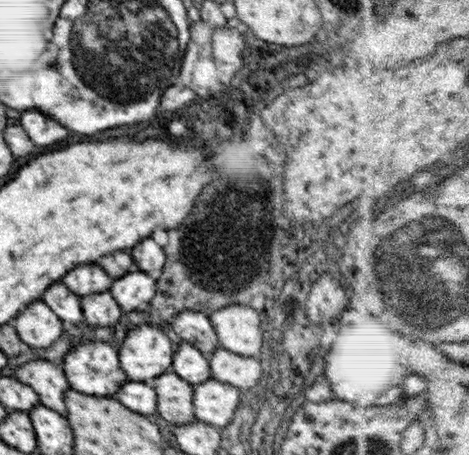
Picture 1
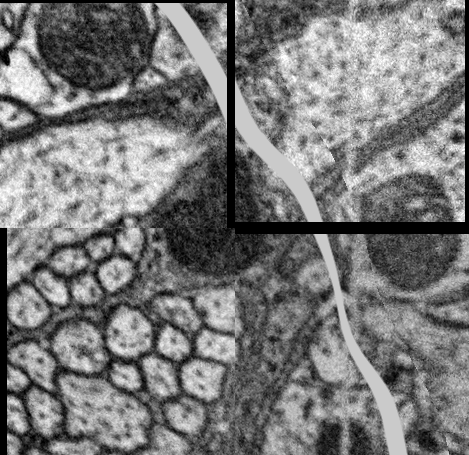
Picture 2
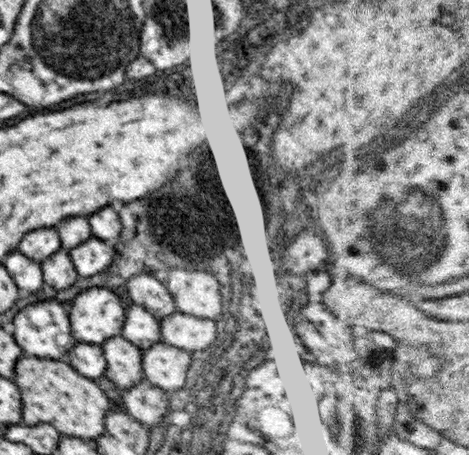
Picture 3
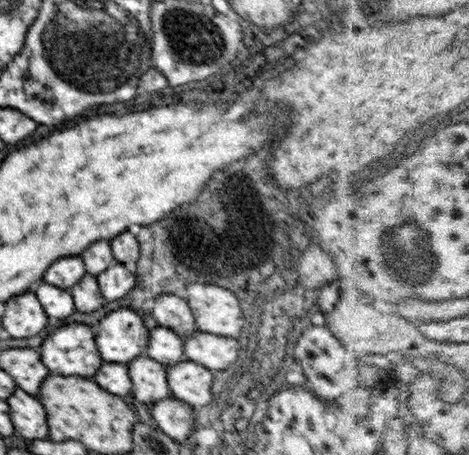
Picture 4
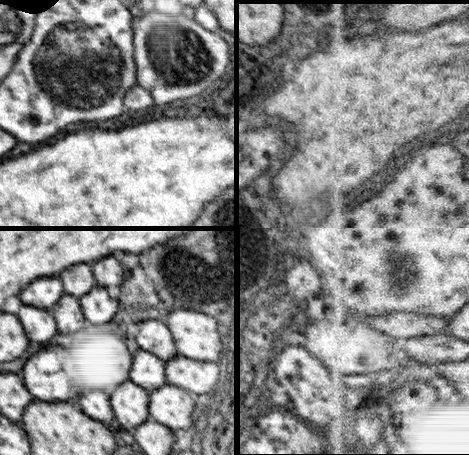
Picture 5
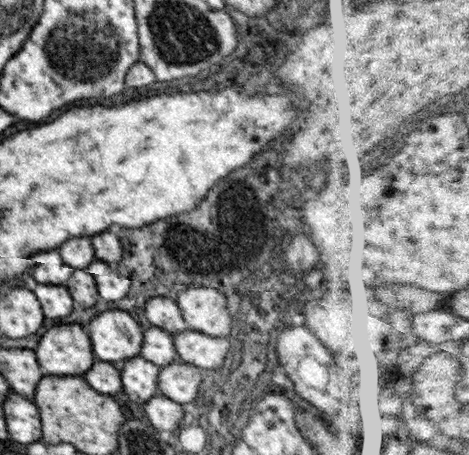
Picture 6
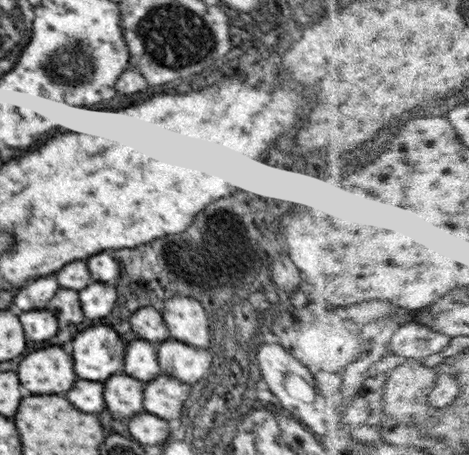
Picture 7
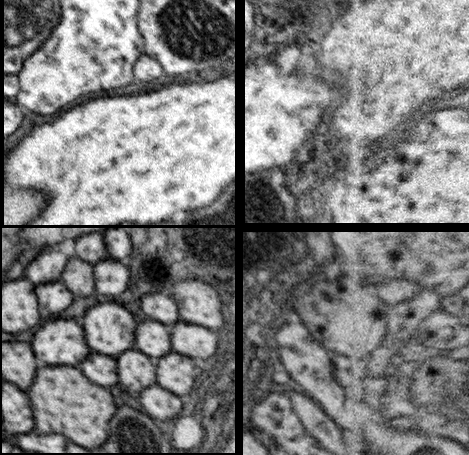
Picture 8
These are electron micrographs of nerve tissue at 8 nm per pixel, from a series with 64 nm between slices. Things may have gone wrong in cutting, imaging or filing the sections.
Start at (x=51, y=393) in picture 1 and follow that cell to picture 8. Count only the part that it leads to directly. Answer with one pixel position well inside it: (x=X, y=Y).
(x=16, y=362)

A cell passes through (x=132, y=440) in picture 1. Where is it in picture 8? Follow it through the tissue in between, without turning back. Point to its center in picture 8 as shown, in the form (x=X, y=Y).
(x=65, y=402)

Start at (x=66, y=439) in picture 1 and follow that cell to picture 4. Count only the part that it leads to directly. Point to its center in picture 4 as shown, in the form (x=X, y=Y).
(x=30, y=421)

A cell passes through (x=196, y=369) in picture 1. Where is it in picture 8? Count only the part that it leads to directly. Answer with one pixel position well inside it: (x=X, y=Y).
(x=152, y=337)

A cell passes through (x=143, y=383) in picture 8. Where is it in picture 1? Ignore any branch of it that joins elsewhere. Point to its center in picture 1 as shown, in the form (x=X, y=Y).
(x=175, y=396)

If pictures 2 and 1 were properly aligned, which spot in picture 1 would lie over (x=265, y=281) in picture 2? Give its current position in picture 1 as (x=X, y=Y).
(x=277, y=293)

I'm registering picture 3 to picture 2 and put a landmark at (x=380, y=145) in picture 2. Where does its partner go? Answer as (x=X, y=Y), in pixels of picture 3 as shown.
(x=378, y=151)

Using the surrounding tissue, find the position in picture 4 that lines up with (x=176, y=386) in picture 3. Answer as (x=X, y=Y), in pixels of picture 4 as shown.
(x=206, y=405)

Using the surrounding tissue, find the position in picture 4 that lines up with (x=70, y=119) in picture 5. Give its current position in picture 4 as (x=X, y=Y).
(x=84, y=99)

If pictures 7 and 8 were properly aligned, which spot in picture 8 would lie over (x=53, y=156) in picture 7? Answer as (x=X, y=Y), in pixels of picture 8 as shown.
(x=81, y=123)

